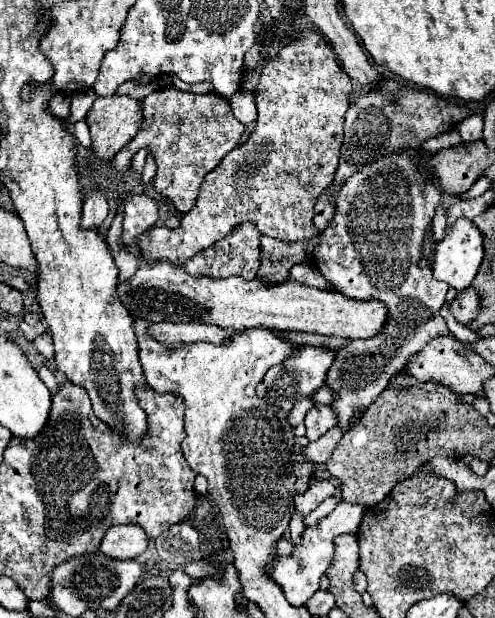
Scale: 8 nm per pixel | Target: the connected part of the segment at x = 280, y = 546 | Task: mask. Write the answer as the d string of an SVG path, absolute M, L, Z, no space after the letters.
M286 531L286 533L280 537L280 541L276 543L276 551L278 551L278 555L288 557L288 555L292 555L292 549L294 549L294 543L292 543L292 539L290 539L290 531Z

